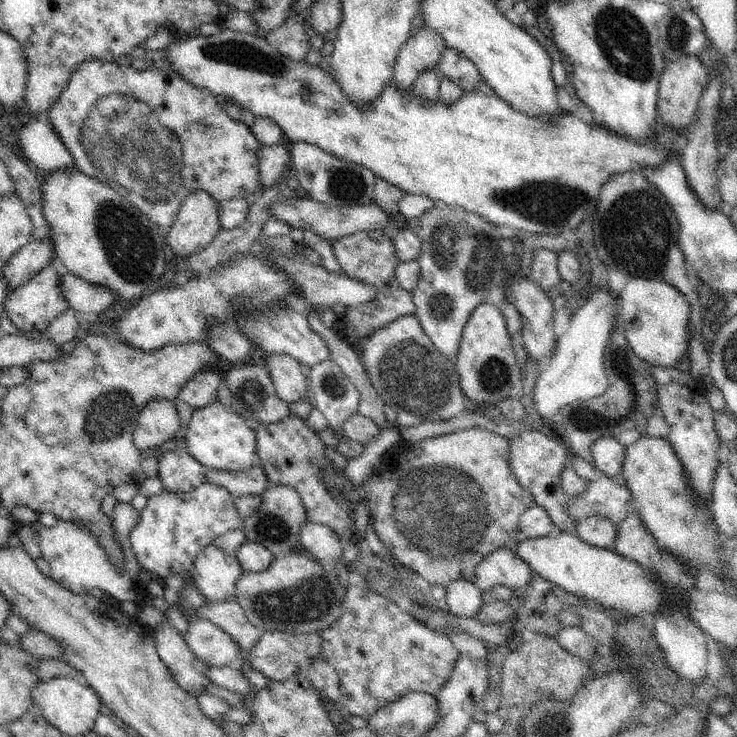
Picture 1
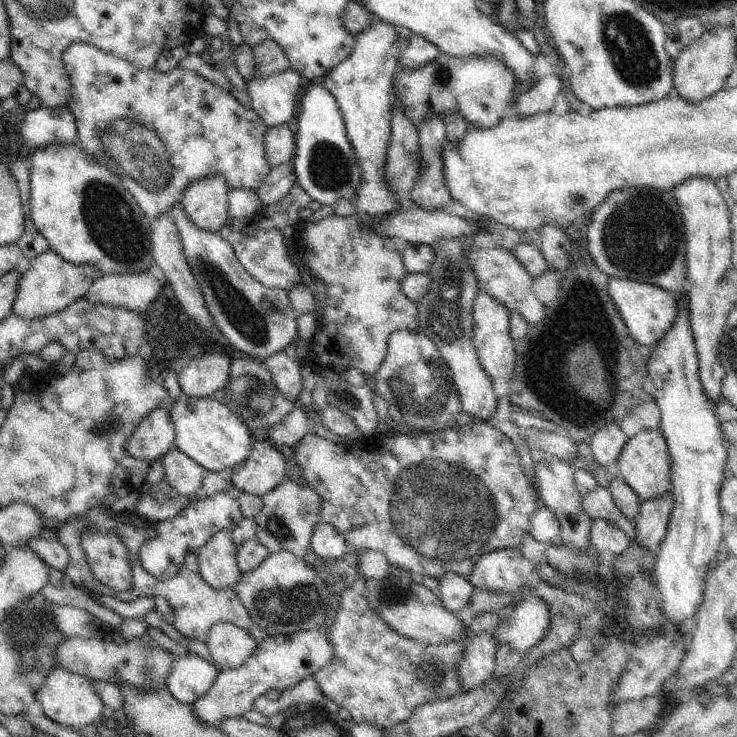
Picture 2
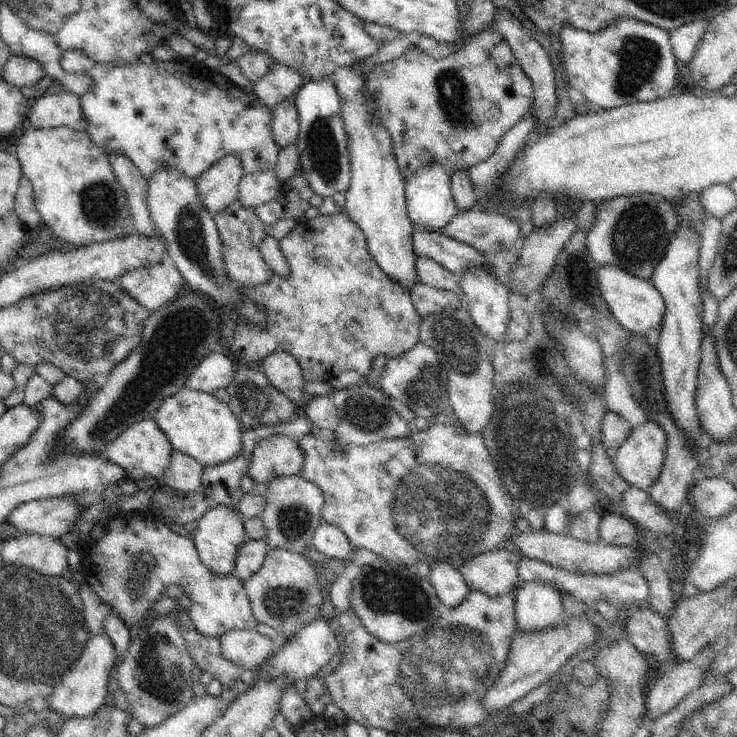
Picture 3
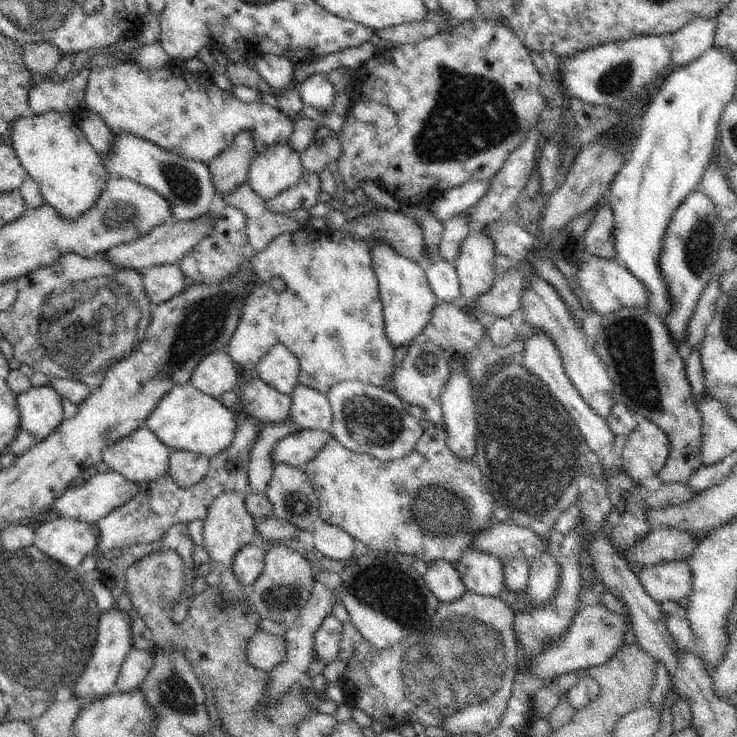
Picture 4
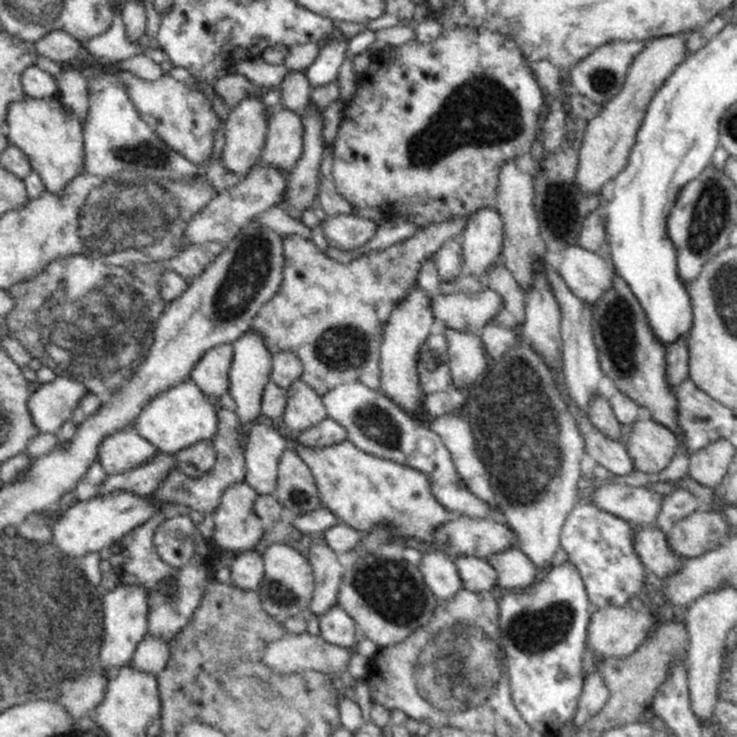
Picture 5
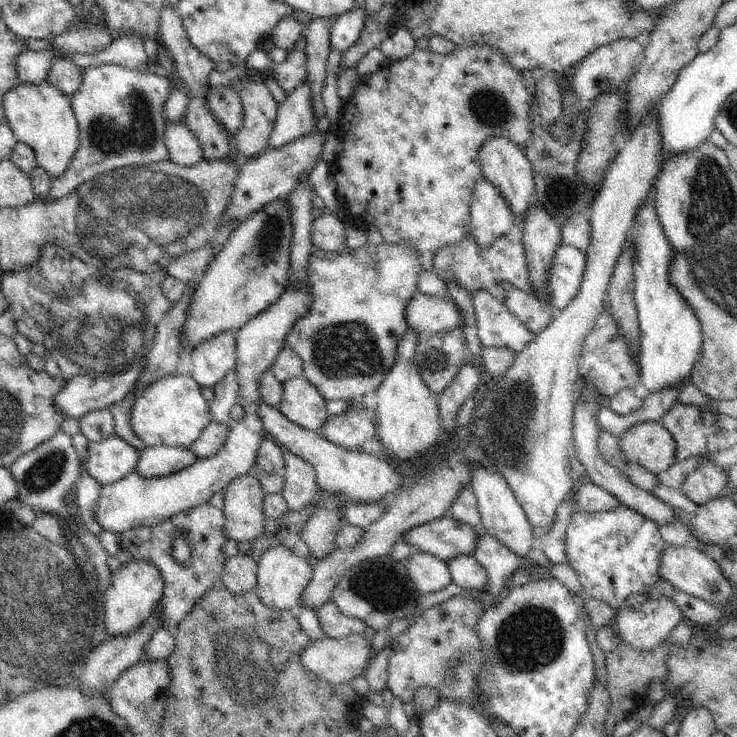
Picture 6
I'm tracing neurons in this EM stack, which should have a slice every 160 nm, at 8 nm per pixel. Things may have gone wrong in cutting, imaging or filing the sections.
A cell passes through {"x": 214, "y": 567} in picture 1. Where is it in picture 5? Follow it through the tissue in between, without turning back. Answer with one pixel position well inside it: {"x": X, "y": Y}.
{"x": 238, "y": 529}

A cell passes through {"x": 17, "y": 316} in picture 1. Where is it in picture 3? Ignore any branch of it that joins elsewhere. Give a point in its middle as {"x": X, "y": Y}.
{"x": 111, "y": 260}

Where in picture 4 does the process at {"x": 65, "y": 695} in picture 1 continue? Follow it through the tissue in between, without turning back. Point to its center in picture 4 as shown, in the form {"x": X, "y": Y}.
{"x": 115, "y": 640}

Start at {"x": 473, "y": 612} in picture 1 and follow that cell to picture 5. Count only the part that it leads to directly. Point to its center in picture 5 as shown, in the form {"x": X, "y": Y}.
{"x": 441, "y": 574}

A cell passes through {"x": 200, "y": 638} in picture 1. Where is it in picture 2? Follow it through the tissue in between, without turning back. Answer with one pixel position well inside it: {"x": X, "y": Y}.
{"x": 231, "y": 647}

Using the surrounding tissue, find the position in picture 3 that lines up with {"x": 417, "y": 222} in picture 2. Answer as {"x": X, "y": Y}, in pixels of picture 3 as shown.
{"x": 417, "y": 222}

